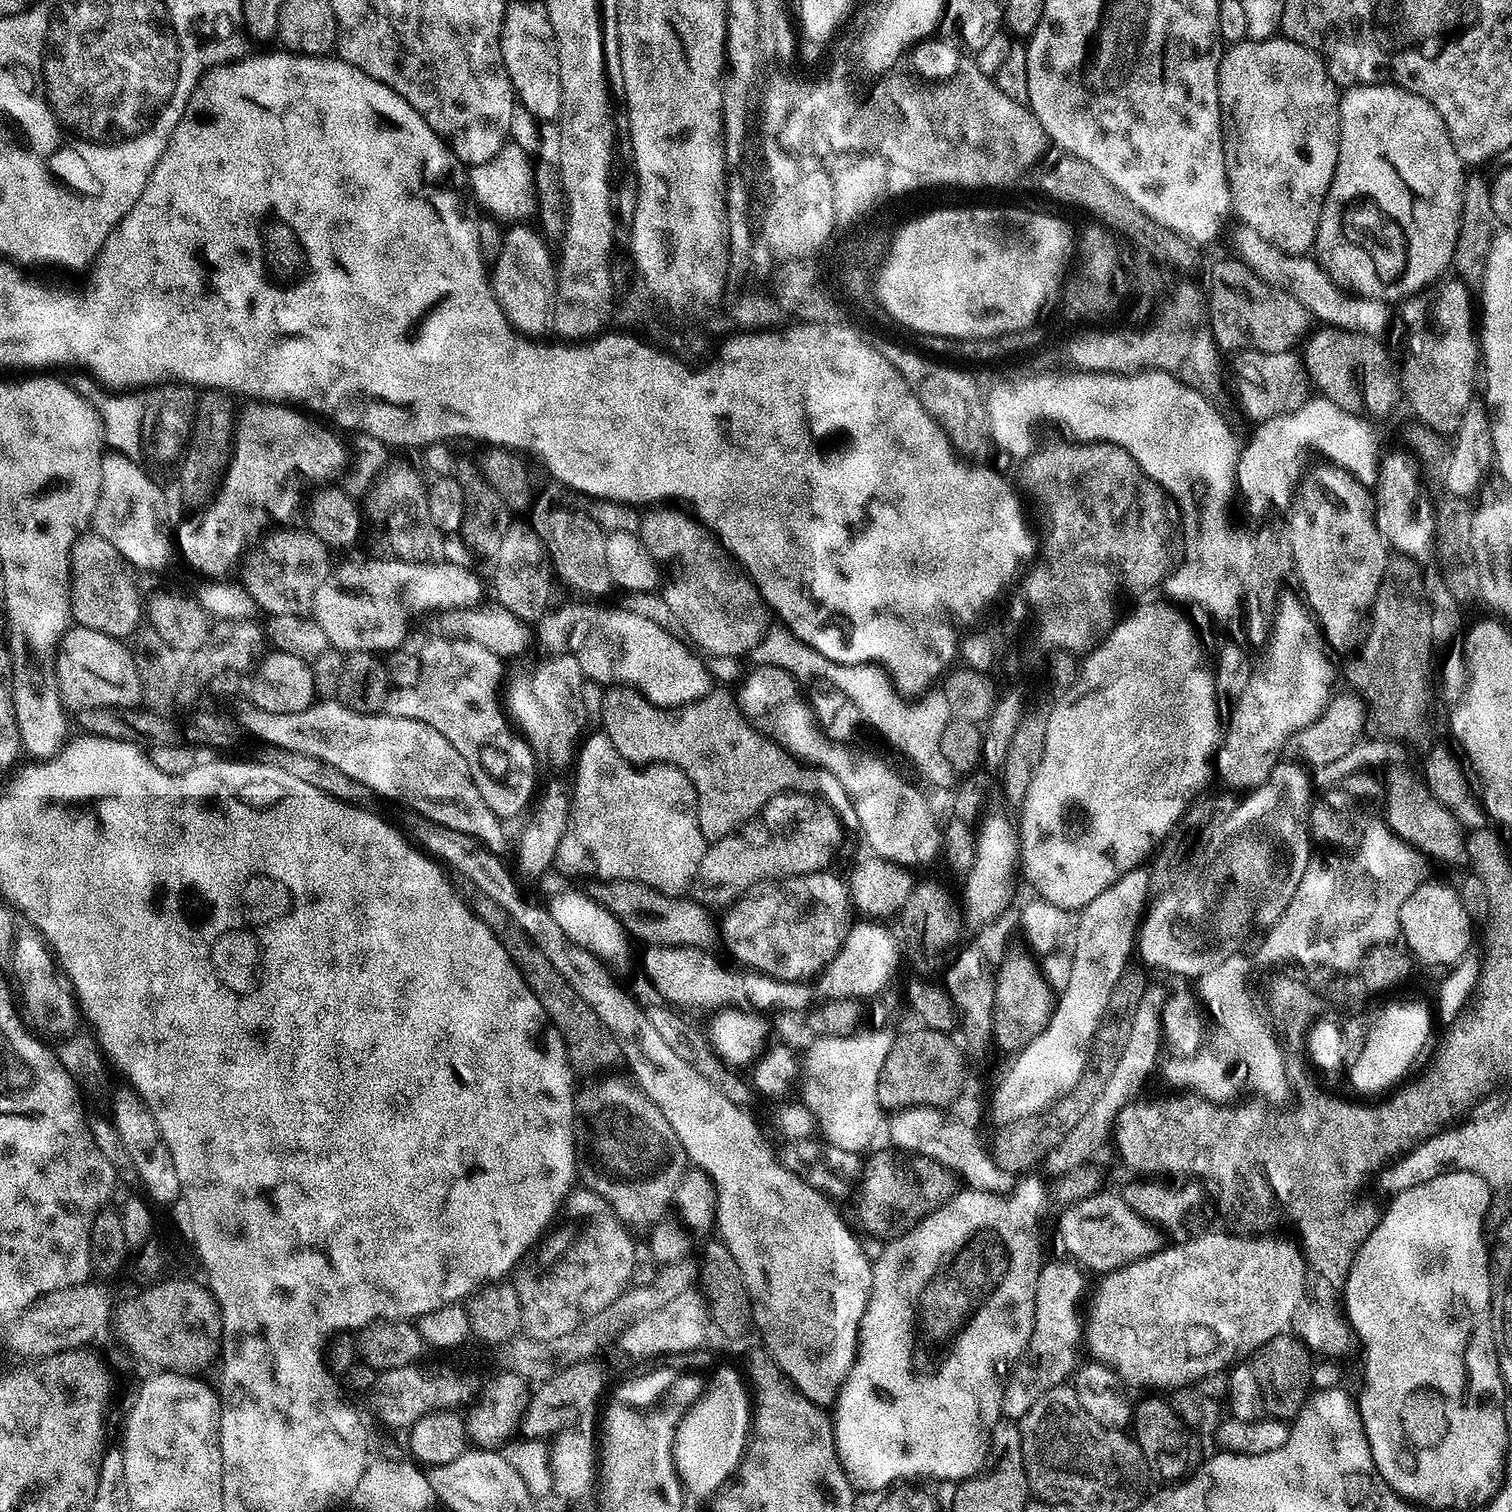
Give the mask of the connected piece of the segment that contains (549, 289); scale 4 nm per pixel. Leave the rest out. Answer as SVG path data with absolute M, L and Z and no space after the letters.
M516 222L503 233L503 244L495 253L496 265L491 265L492 292L504 307L513 327L528 334L549 331L556 306L556 264L549 241L528 222Z

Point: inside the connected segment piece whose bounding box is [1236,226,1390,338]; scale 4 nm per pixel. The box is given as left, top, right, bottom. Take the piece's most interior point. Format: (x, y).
(1336, 306)

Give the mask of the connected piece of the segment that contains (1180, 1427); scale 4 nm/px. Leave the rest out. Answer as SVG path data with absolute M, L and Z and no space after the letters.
M1148 1394L1145 1400L1136 1400L1132 1409L1130 1432L1138 1442L1144 1455L1144 1461L1153 1473L1156 1472L1164 1482L1179 1482L1189 1475L1201 1463L1200 1448L1196 1445L1193 1429L1187 1428L1178 1418L1171 1403L1163 1395Z

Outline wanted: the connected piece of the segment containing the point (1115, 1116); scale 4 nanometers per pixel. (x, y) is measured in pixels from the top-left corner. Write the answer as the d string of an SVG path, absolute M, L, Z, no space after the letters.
M1146 990L1142 1001L1136 1004L1133 1027L1127 1038L1125 1049L1122 1050L1122 1058L1118 1060L1117 1068L1106 1082L1105 1089L1087 1110L1085 1117L1066 1134L1065 1138L1062 1138L1061 1142L1058 1142L1058 1146L1054 1146L1054 1149L1050 1150L1050 1154L1042 1162L1043 1168L1045 1167L1047 1172L1053 1175L1052 1177L1059 1178L1064 1173L1093 1161L1092 1158L1098 1155L1105 1146L1111 1130L1113 1132L1116 1121L1119 1119L1120 1110L1141 1093L1139 1091L1153 1068L1155 1071L1160 1060L1158 1056L1160 1050L1162 1052L1164 1044L1161 1012L1165 997L1164 992Z

